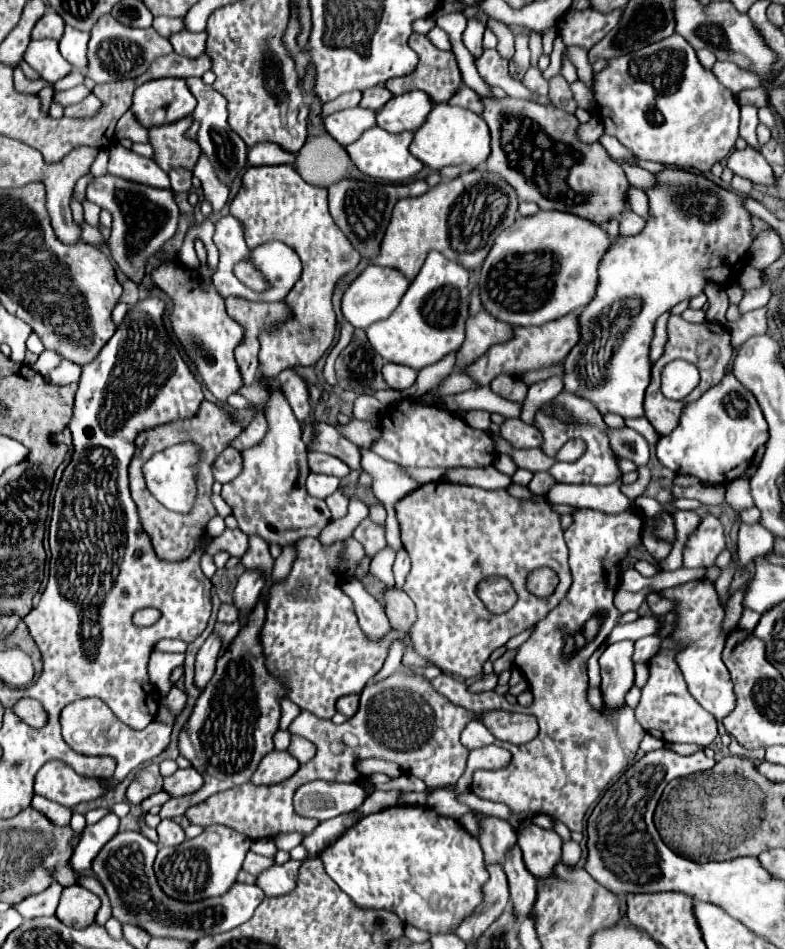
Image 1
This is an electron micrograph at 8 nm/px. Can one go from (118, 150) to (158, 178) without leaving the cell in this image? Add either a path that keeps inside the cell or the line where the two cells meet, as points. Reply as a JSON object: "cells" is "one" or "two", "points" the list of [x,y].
{"cells":"one","points":[[153,177]]}

